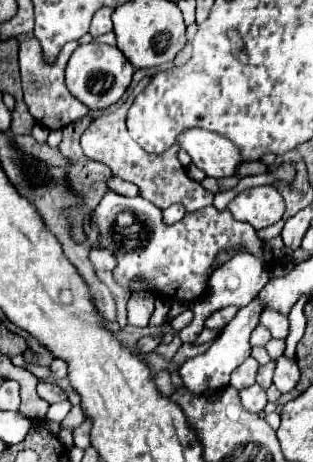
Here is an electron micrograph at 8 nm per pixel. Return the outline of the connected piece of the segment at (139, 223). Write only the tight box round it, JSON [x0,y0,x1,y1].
[93,191,281,303]

